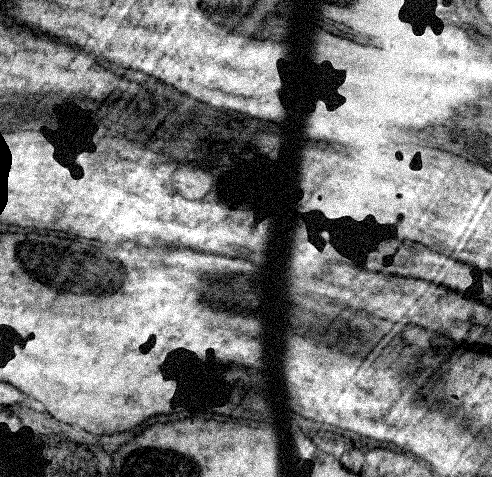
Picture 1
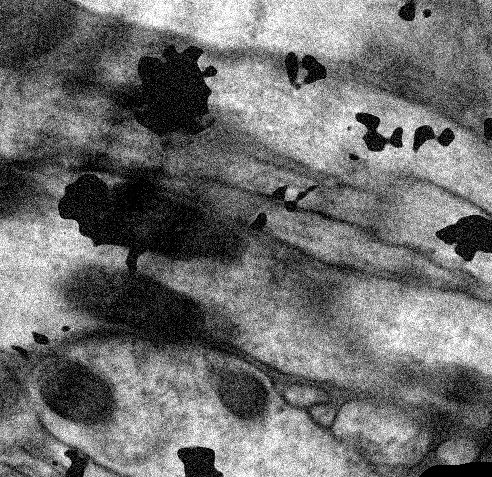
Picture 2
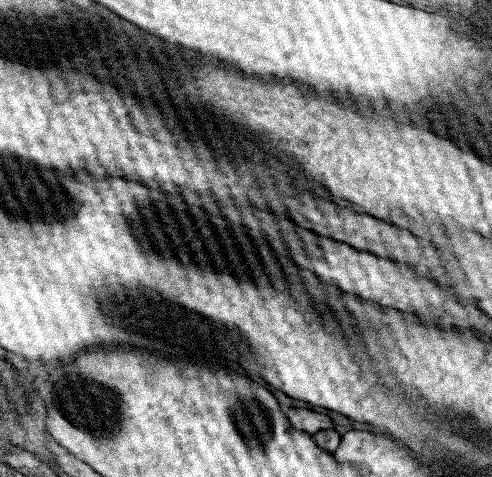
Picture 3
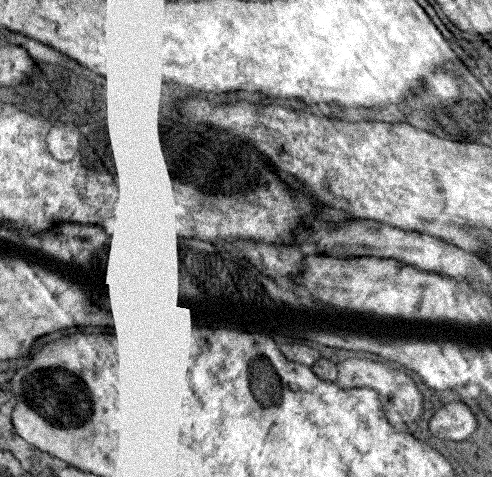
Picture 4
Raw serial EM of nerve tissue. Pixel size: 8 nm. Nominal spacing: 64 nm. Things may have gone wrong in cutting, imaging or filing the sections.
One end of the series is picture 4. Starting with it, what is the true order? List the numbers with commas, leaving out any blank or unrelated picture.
4, 1, 3, 2

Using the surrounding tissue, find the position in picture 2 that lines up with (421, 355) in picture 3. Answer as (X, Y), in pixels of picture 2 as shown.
(410, 321)

